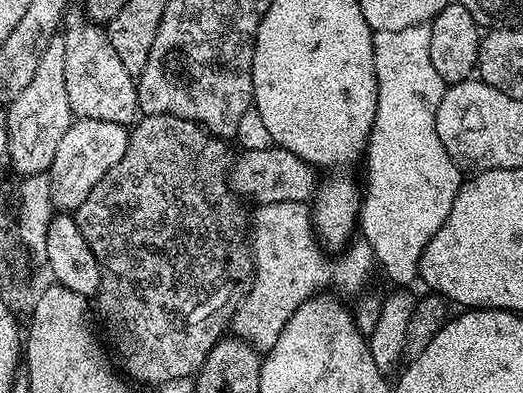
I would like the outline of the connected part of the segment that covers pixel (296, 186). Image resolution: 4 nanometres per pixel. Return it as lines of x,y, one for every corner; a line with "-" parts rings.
272,144
264,147
264,151
242,149
235,156
234,163
230,166
230,187
239,198
247,202
254,201
255,206
293,201
309,202
320,185
319,178
314,176
315,170
304,159
300,159
300,155
292,155
292,151

